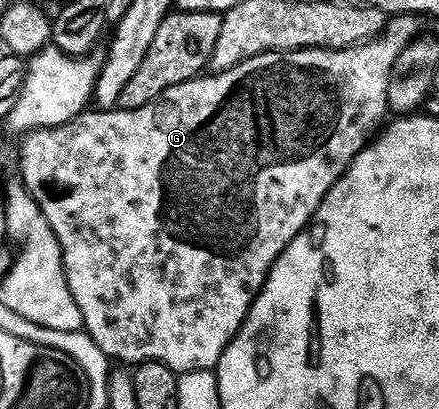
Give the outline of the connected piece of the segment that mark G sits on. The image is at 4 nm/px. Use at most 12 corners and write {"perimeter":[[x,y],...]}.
{"perimeter":[[421,19],[23,135],[84,330],[215,371]]}

